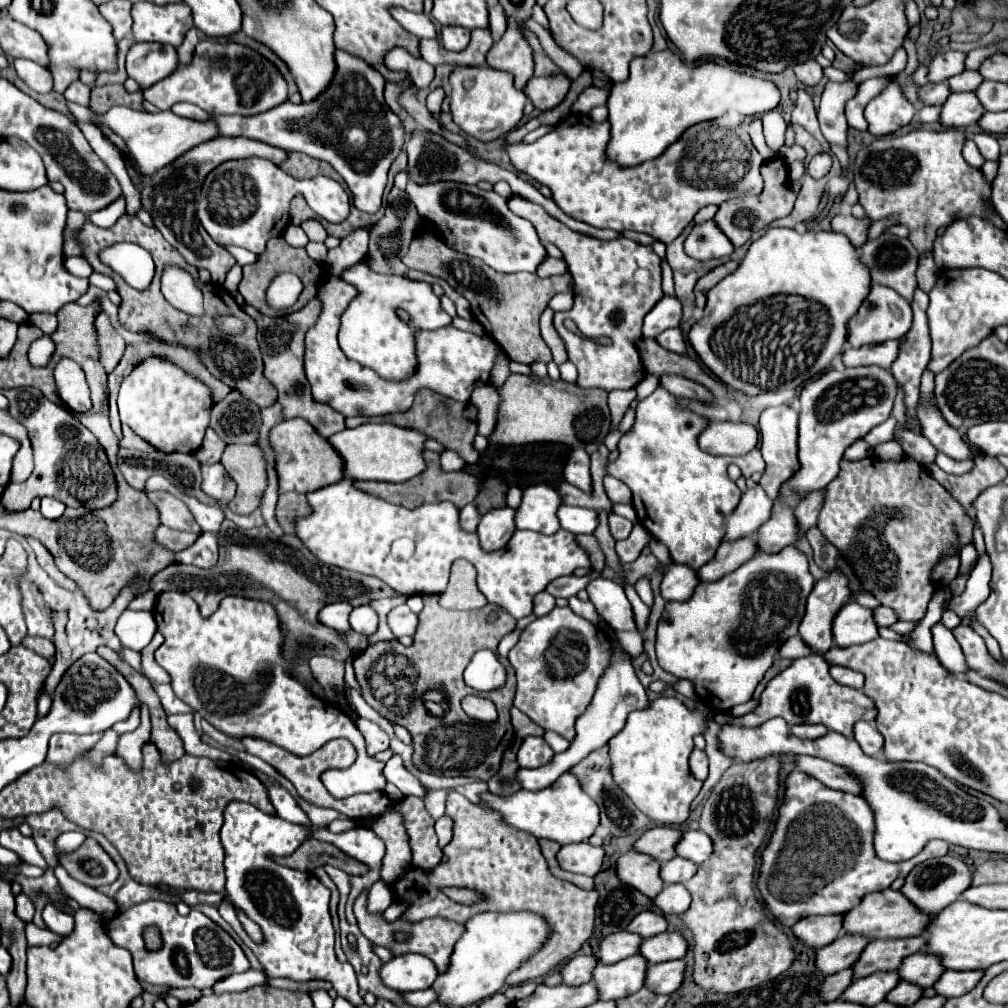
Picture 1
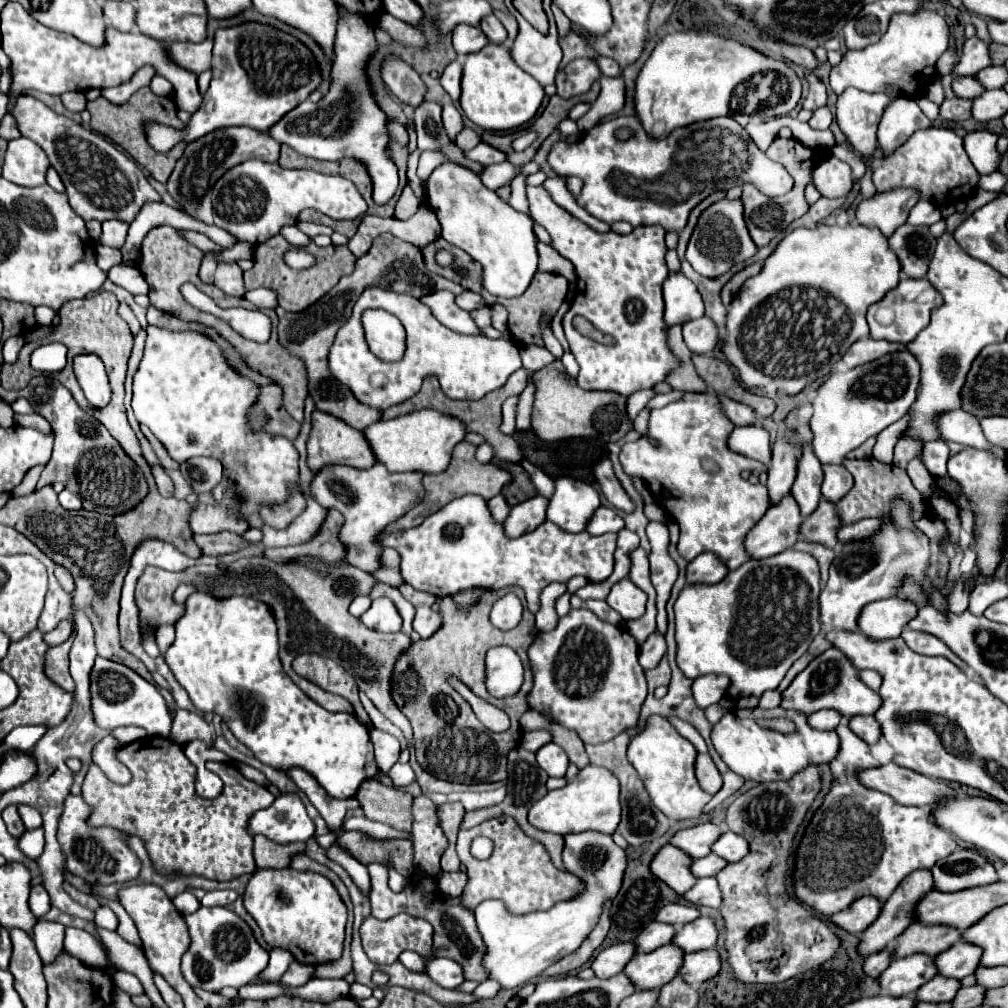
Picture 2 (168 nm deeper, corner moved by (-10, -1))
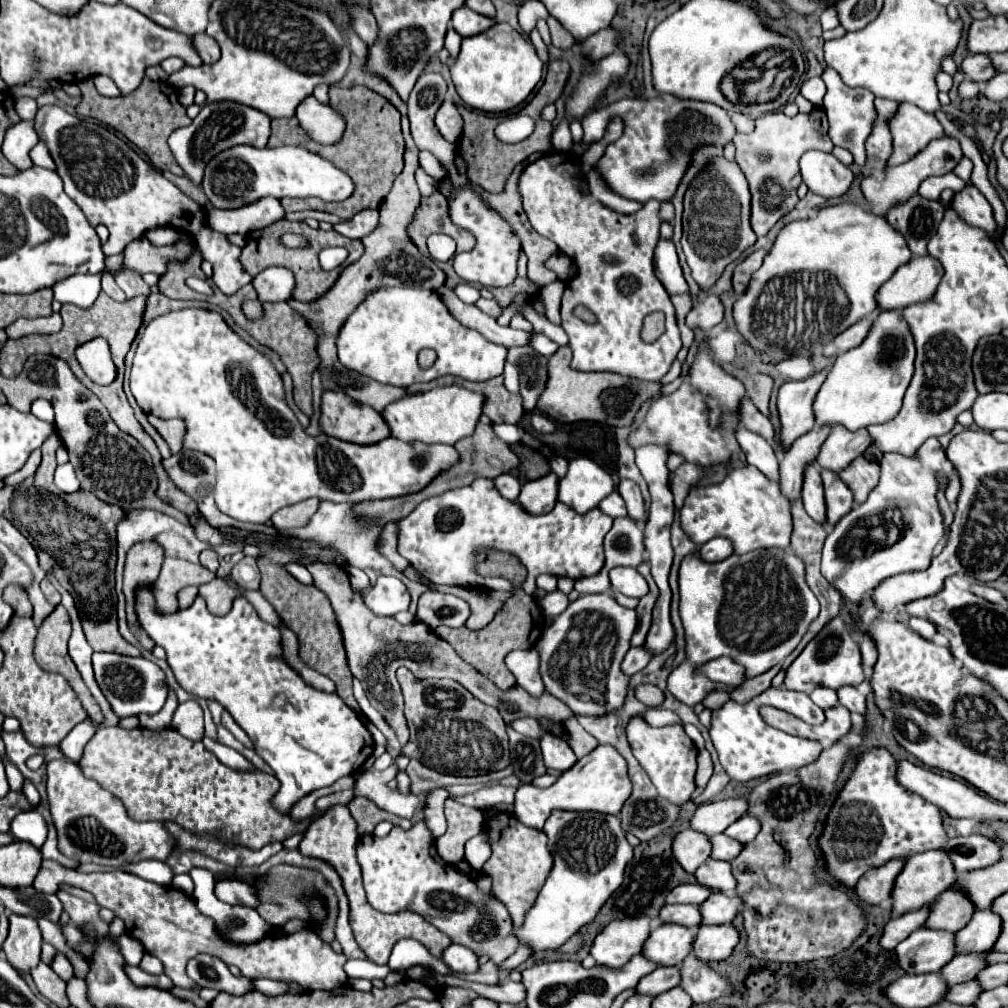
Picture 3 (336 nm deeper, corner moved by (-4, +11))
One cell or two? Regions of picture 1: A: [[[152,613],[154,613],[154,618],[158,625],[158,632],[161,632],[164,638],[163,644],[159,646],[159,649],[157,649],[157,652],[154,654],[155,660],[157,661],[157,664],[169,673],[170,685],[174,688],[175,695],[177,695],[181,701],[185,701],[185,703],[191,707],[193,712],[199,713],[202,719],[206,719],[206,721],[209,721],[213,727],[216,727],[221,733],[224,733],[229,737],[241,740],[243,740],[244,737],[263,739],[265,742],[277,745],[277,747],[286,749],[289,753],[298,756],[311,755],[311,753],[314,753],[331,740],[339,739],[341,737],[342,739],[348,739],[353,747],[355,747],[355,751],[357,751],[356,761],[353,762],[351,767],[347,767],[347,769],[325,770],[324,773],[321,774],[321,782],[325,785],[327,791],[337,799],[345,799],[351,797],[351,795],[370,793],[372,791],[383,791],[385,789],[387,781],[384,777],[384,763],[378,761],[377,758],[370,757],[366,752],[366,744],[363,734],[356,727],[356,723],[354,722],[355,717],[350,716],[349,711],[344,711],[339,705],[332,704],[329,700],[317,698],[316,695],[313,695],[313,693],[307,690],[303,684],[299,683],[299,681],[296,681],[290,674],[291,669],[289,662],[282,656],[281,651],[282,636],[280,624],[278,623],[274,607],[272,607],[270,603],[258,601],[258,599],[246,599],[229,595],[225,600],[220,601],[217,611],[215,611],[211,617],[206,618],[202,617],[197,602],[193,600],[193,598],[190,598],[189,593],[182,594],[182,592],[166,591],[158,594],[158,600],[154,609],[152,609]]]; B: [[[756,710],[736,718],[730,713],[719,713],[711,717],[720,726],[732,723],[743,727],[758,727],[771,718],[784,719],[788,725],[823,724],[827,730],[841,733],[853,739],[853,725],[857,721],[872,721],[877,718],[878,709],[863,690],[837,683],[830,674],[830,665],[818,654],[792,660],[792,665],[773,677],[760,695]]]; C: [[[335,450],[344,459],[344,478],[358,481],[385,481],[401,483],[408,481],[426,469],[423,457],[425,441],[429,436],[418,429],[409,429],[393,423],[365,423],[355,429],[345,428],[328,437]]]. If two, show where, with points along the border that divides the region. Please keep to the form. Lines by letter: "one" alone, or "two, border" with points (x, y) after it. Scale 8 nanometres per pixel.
A: one
B: one
C: one

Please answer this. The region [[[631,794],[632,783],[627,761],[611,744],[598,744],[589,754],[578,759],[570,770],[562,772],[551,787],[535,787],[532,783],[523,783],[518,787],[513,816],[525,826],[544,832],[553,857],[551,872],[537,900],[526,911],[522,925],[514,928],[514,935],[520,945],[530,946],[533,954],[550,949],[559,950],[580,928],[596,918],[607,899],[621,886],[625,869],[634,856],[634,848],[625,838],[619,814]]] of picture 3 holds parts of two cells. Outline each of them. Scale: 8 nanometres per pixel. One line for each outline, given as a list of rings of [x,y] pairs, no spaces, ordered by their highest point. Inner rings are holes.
[[[598,744],[589,754],[578,759],[570,770],[562,772],[551,787],[535,787],[532,783],[519,786],[512,813],[525,826],[542,831],[549,815],[556,809],[619,815],[631,794],[632,783],[628,775],[627,761],[611,744]]]
[[[556,809],[556,811],[552,811],[551,815],[549,815],[542,831],[548,838],[548,847],[549,852],[551,852],[551,856],[553,857],[553,866],[548,878],[545,879],[543,888],[539,891],[537,900],[534,901],[533,907],[526,911],[522,925],[514,928],[514,935],[517,936],[520,945],[530,946],[533,954],[550,949],[559,950],[560,946],[563,946],[563,944],[568,942],[571,937],[574,937],[580,928],[586,924],[590,924],[590,922],[596,918],[601,907],[604,906],[605,902],[607,902],[607,899],[610,898],[617,889],[619,889],[619,886],[621,886],[622,881],[624,881],[625,869],[634,856],[634,848],[629,844],[627,838],[625,838],[626,833],[622,828],[619,815],[604,814],[602,812],[594,811],[560,811]]]

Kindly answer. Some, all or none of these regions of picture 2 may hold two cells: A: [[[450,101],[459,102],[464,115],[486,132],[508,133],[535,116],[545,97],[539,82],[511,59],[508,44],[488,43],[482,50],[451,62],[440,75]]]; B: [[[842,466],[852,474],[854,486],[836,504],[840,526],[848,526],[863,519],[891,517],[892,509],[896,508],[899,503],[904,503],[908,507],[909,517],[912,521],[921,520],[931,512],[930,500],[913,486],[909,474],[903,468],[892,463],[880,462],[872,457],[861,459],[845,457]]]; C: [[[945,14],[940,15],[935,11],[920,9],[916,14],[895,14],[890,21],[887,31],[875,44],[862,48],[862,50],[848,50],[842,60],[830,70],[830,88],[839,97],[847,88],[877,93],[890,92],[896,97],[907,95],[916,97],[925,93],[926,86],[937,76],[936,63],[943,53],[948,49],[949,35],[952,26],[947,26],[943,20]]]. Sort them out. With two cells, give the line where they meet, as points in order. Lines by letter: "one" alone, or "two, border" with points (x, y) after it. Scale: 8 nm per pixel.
A: two, border (462, 59), (459, 81), (461, 91), (458, 101)
B: one
C: one

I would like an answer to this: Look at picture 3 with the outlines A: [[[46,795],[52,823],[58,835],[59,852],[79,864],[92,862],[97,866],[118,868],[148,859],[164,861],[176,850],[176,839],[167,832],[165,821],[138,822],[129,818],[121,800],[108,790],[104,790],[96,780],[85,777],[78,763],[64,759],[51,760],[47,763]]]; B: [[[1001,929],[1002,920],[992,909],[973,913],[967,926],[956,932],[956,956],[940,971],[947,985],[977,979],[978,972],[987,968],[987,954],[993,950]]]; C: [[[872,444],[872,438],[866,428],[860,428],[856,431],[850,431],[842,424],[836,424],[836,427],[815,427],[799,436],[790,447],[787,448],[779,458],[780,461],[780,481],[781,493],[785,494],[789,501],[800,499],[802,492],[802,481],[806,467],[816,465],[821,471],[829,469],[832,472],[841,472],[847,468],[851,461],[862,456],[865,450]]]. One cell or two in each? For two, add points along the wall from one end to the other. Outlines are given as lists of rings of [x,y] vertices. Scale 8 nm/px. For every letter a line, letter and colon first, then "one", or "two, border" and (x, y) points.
A: one
B: two, border (992, 949), (974, 951), (956, 954)
C: two, border (831, 427), (817, 452), (815, 463)

